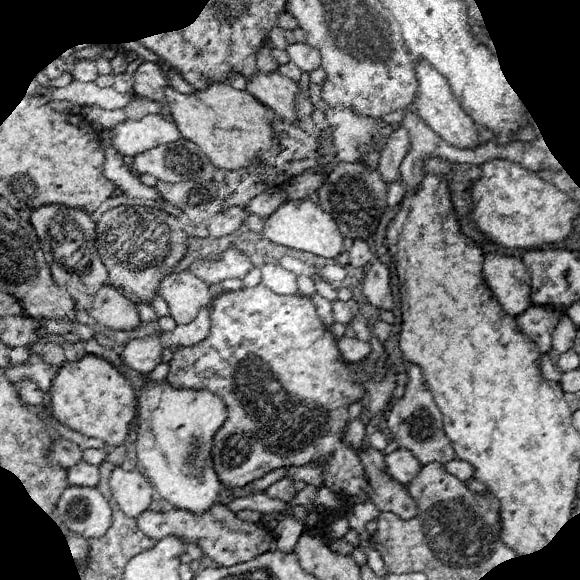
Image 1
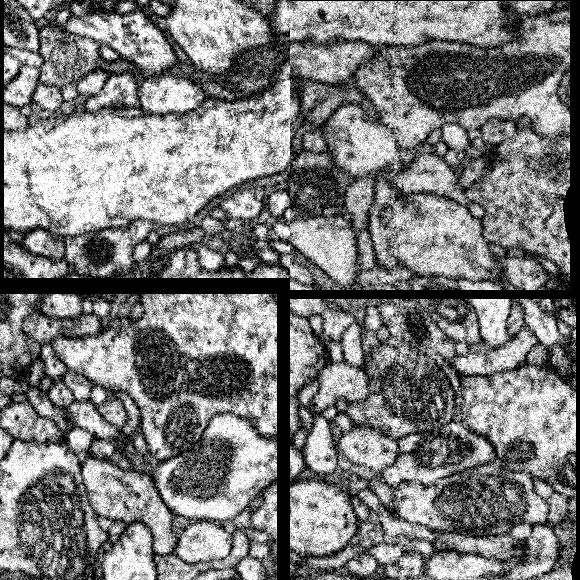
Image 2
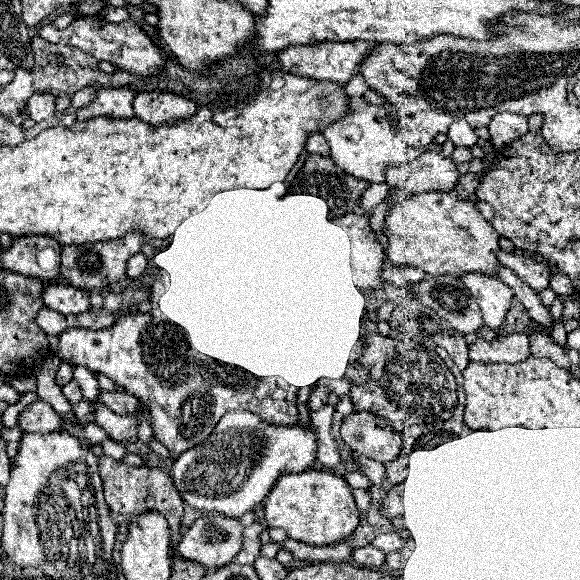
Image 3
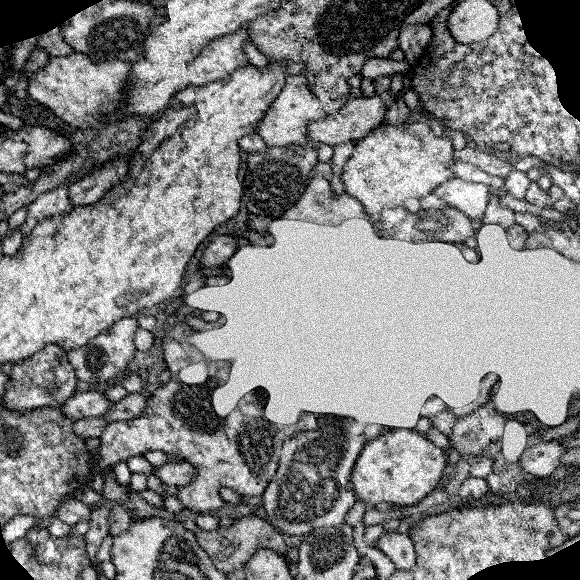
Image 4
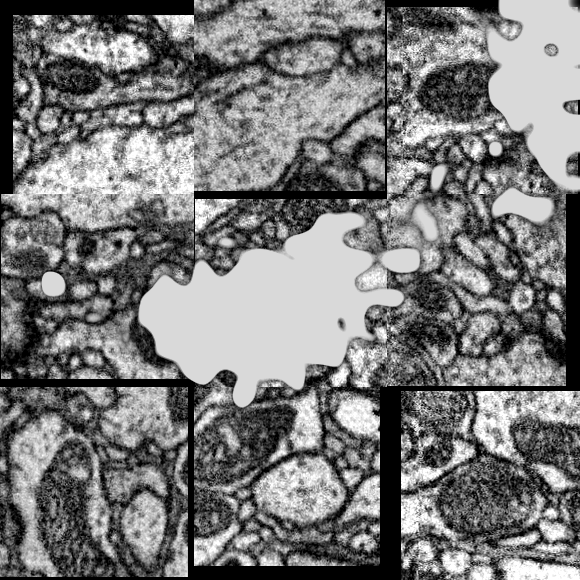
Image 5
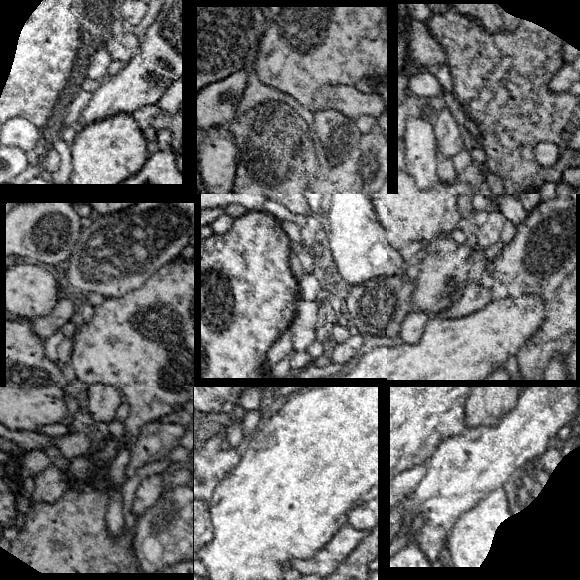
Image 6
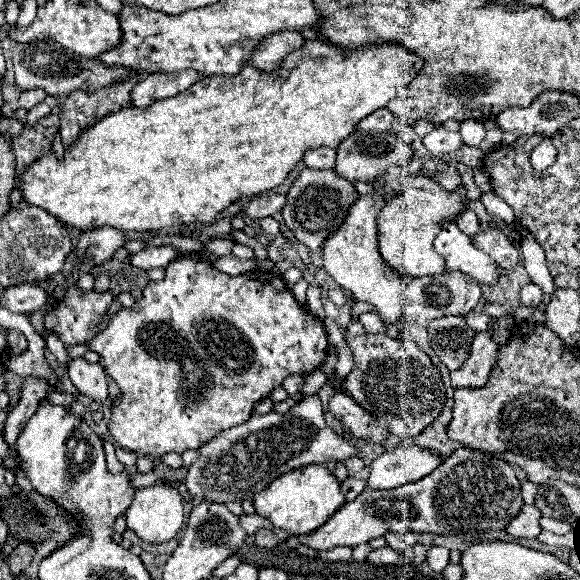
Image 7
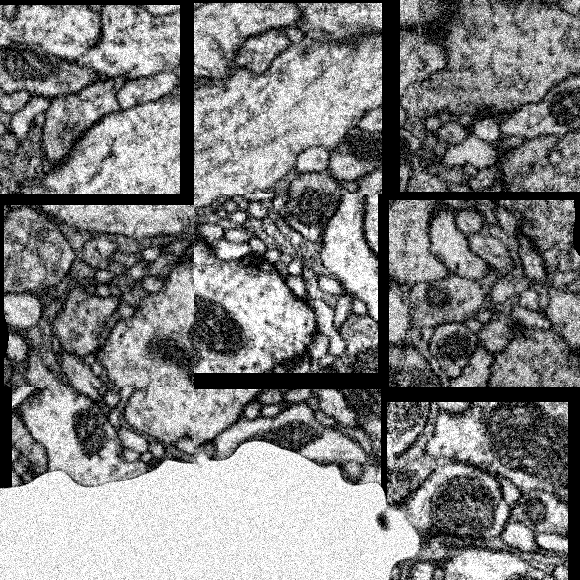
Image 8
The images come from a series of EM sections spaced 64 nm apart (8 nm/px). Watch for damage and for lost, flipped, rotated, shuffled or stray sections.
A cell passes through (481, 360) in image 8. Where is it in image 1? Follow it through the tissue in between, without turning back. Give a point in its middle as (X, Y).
(141, 105)

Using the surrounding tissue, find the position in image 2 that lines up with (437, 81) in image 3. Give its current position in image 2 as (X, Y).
(426, 81)

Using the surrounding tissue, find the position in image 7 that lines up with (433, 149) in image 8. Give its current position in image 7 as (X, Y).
(420, 151)

